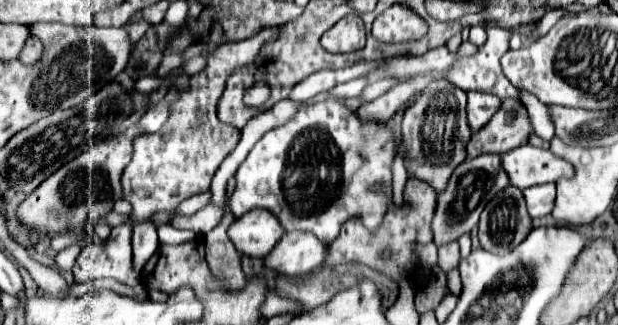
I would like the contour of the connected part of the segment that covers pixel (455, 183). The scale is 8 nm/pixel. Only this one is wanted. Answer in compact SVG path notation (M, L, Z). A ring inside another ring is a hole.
M479 155L475 159L465 159L455 173L451 175L451 181L443 193L437 195L437 207L435 207L435 217L431 223L433 229L433 243L437 247L447 245L451 241L457 241L461 235L469 233L483 211L483 207L509 185L505 171L501 169L501 161L497 155Z

